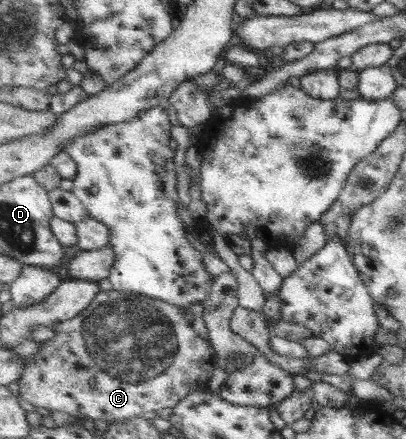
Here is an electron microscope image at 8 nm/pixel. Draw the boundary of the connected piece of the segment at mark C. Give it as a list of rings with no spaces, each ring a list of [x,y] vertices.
[[[115,289],[100,291],[88,309],[83,310],[81,315],[57,323],[52,328],[56,333],[55,336],[43,342],[39,353],[35,353],[28,359],[27,367],[25,367],[21,379],[17,382],[22,399],[33,406],[43,407],[47,410],[63,411],[82,421],[89,418],[92,420],[103,419],[110,423],[137,416],[147,419],[157,419],[157,417],[160,417],[169,420],[171,415],[173,415],[175,407],[182,399],[185,399],[191,392],[207,389],[209,381],[213,379],[212,370],[213,365],[215,365],[215,348],[207,342],[207,338],[203,338],[203,336],[197,333],[193,322],[185,317],[185,308],[162,299],[155,299],[148,295],[135,294],[133,292],[117,291]]]

